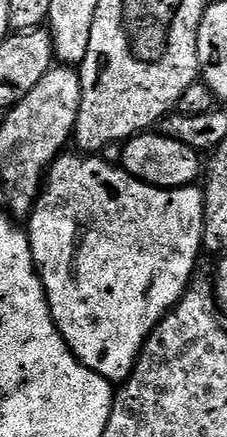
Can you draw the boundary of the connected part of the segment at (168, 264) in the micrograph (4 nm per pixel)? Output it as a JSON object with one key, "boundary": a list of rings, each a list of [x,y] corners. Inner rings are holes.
{"boundary":[[[62,154],[53,161],[48,173],[47,183],[32,205],[33,217],[29,220],[27,239],[29,248],[33,252],[33,263],[40,275],[41,284],[45,288],[45,299],[49,302],[49,309],[57,329],[65,338],[65,343],[74,356],[86,364],[93,372],[98,372],[102,378],[110,382],[123,382],[132,376],[135,365],[141,358],[142,349],[150,336],[157,331],[158,324],[177,307],[185,293],[190,291],[193,271],[197,268],[197,259],[201,256],[201,243],[205,240],[205,220],[207,224],[206,193],[197,186],[183,188],[158,188],[144,179],[132,176],[113,164],[108,164],[97,154],[81,154],[85,156],[68,156]],[[84,276],[89,279],[89,288],[84,288]]]}

